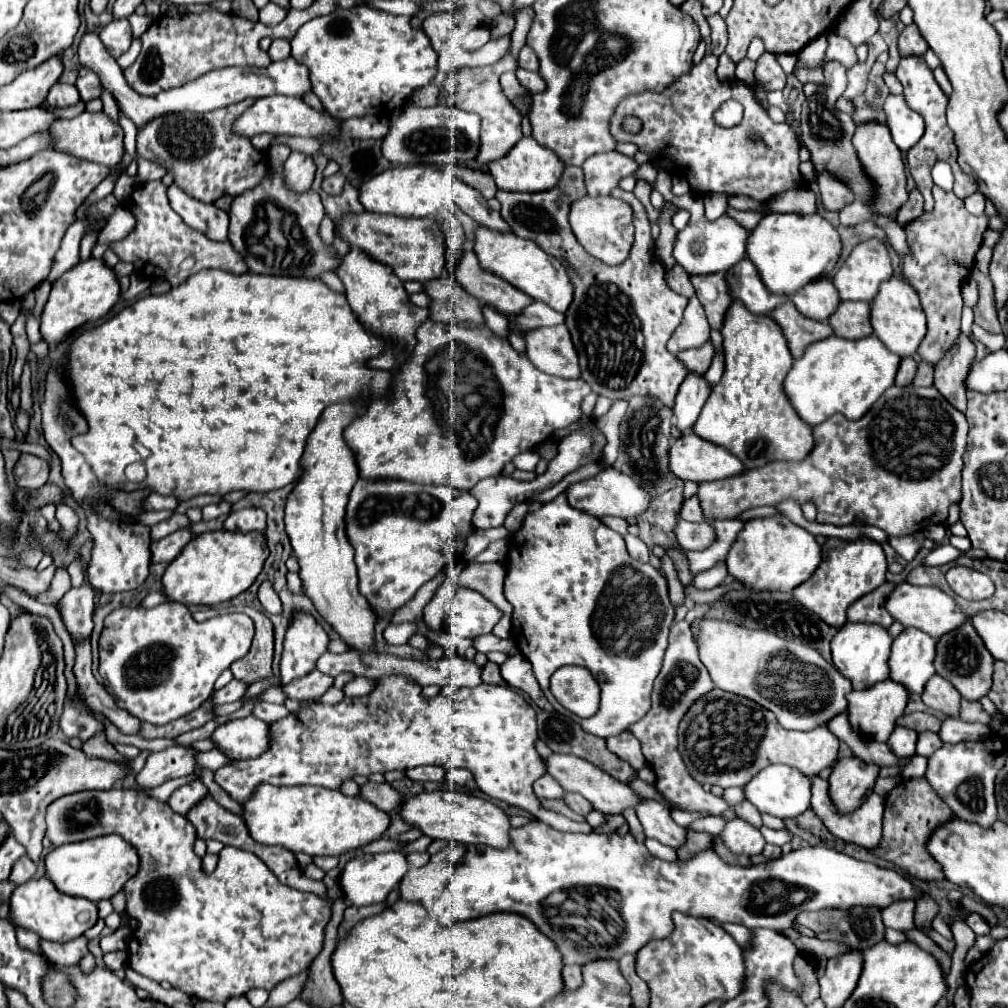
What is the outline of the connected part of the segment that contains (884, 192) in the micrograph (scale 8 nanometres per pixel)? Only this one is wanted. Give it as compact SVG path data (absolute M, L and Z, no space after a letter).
M866 121L862 125L856 125L854 145L858 149L858 159L862 161L866 173L876 183L876 199L874 199L874 203L870 201L870 207L880 215L890 215L892 211L900 209L900 205L904 205L908 199L906 169L904 169L902 153L898 151L898 147L894 147L894 143L890 139L890 129L886 127L886 123Z

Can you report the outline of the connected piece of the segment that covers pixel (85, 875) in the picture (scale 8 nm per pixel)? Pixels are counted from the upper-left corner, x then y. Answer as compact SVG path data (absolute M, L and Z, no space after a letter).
M120 835L94 837L80 843L60 845L46 855L48 879L66 895L86 897L90 901L102 901L122 891L124 883L138 873L138 851L130 847Z

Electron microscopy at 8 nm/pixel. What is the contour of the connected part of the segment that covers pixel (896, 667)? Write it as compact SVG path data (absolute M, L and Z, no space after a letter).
M910 627L904 629L892 643L890 679L902 683L910 693L922 693L934 671L936 639L928 633Z

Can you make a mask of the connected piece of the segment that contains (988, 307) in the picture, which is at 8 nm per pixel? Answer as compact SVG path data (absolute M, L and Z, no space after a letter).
M978 283L978 289L980 289L980 301L974 307L974 323L986 329L988 333L1000 333L1000 323L992 297L992 283Z

